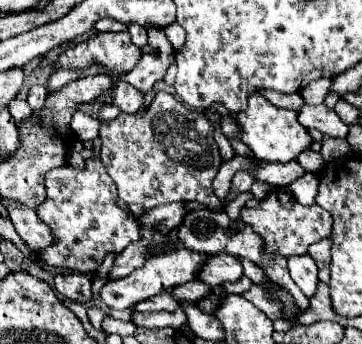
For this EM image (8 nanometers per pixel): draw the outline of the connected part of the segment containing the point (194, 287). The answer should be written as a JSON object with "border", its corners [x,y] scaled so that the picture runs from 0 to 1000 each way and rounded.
{"border":[[[530,814],[530,820],[514,820],[508,831],[492,831],[481,843],[481,866],[486,872],[558,872],[569,866],[575,855],[586,855],[586,831],[575,831],[569,820],[558,814]]]}

